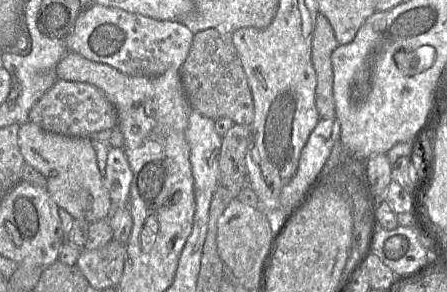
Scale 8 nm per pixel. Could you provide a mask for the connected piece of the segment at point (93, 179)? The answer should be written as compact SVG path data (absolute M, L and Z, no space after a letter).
M27 122L20 127L18 143L25 163L46 178L46 189L59 208L66 210L73 219L93 223L108 219L112 215L112 204L104 179L100 173L93 143L88 138L76 138L46 131L38 125Z

